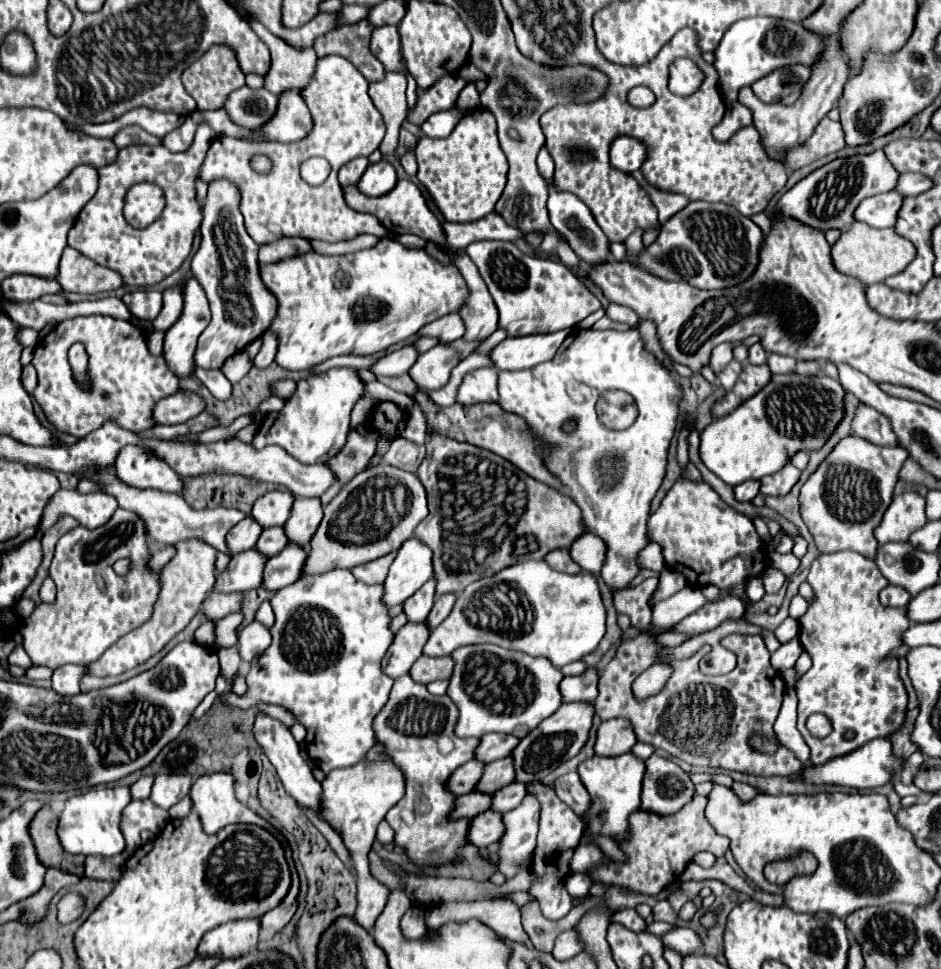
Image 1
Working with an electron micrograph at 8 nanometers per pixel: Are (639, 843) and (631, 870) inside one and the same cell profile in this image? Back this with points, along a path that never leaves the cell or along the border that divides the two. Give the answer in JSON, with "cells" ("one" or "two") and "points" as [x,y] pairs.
{"cells":"one","points":[[639,861]]}

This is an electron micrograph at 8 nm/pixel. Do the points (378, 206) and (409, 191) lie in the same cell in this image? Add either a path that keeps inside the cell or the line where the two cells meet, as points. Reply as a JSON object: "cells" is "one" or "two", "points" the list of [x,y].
{"cells":"one","points":[[395,202]]}

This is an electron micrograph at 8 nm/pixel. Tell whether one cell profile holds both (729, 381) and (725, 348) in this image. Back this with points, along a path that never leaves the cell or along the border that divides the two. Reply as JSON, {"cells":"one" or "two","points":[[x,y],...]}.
{"cells":"two","points":[[718,376],[728,366],[728,363],[731,363],[734,360]]}

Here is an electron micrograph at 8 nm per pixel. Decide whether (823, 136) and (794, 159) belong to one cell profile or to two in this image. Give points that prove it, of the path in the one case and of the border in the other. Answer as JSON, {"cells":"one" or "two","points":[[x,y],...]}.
{"cells":"one","points":[[812,150]]}

